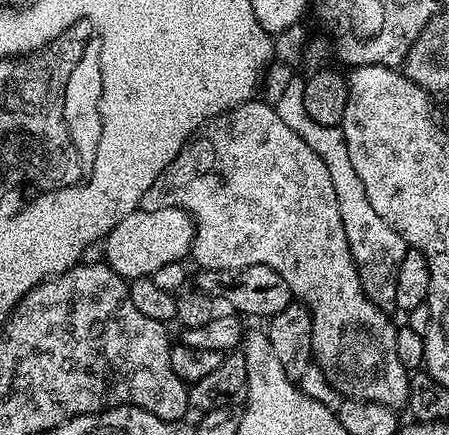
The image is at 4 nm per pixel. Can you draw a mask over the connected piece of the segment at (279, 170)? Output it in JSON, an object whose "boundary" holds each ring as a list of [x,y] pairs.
{"boundary":[[[249,100],[234,109],[228,110],[225,114],[218,114],[211,119],[189,141],[188,145],[180,151],[175,160],[166,167],[146,188],[146,196],[142,196],[140,209],[157,210],[158,208],[178,208],[184,210],[192,216],[196,224],[194,240],[192,241],[191,261],[197,262],[200,270],[241,270],[247,266],[269,266],[286,280],[286,284],[292,289],[292,296],[295,301],[303,304],[312,313],[312,357],[315,365],[320,367],[320,371],[326,376],[326,380],[345,399],[357,402],[373,402],[374,404],[386,404],[393,408],[404,408],[408,405],[408,379],[410,371],[398,360],[398,348],[394,345],[397,323],[392,323],[387,318],[385,311],[381,307],[375,306],[364,294],[364,289],[360,283],[360,277],[356,271],[356,262],[350,252],[350,244],[346,240],[346,228],[342,228],[342,215],[338,213],[338,196],[334,196],[334,184],[330,181],[330,176],[326,172],[326,164],[318,160],[318,152],[298,136],[286,124],[282,124],[282,116],[278,116],[275,105],[264,100]]]}

